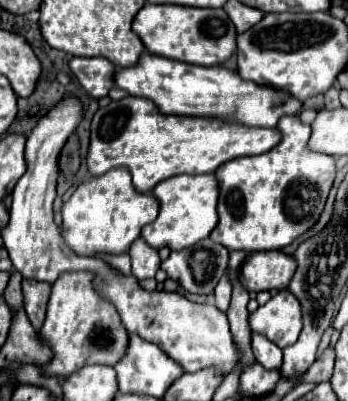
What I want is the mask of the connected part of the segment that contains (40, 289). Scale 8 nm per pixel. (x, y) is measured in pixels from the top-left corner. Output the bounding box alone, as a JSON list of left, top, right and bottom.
[23,280,51,332]

